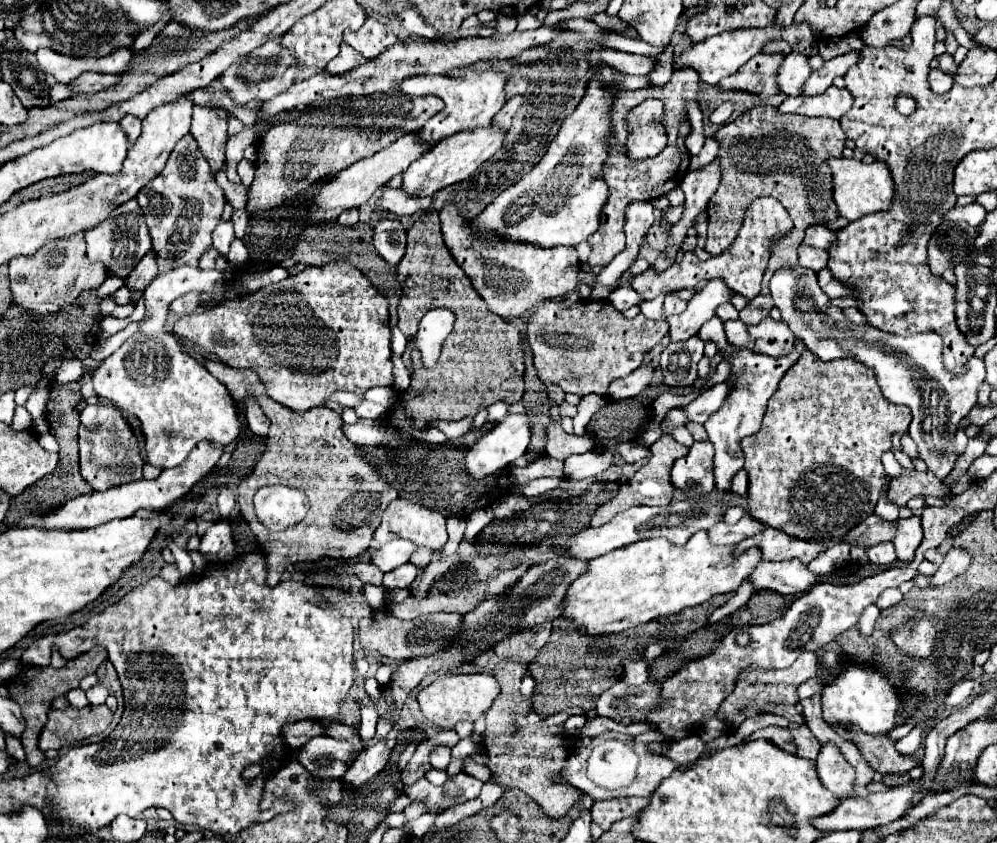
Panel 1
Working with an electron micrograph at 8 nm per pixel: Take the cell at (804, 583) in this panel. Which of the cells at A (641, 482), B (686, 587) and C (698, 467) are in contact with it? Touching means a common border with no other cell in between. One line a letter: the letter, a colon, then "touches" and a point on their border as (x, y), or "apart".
A: apart
B: touches (753, 569)
C: apart

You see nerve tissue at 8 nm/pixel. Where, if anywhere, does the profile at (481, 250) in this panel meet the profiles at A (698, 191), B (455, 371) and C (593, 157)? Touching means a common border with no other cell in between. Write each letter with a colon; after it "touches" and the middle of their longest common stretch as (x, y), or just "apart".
A: apart
B: touches (473, 286)
C: touches (531, 244)

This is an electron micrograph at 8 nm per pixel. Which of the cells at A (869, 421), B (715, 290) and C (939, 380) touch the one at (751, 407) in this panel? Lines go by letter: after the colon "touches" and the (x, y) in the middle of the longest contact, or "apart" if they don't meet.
A: touches (765, 411)
B: touches (704, 323)
C: touches (801, 341)

